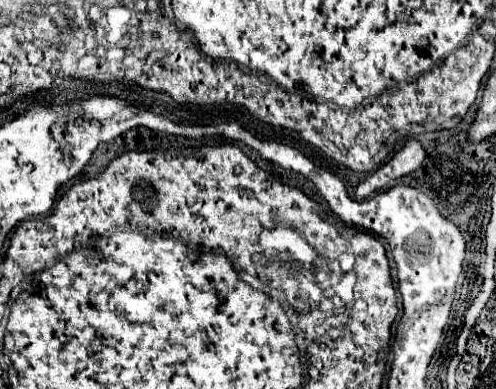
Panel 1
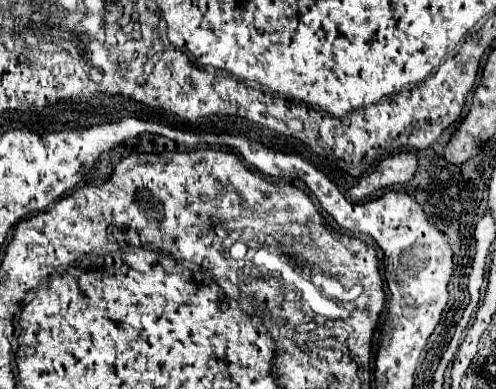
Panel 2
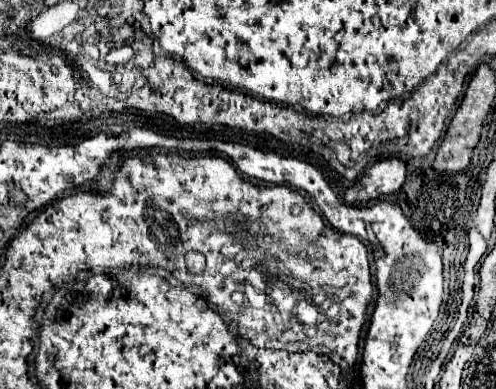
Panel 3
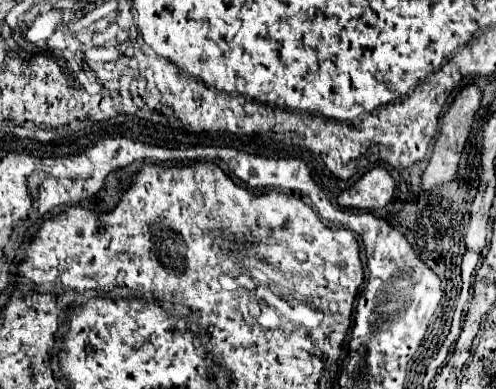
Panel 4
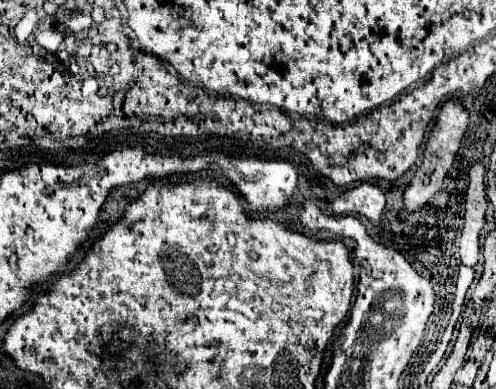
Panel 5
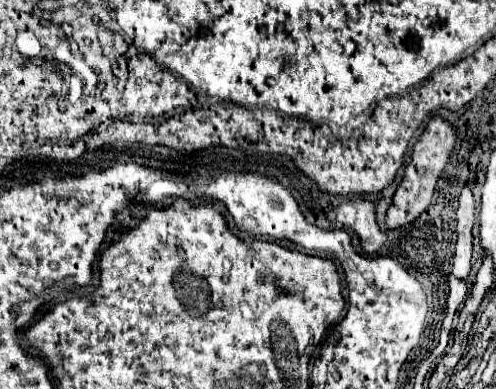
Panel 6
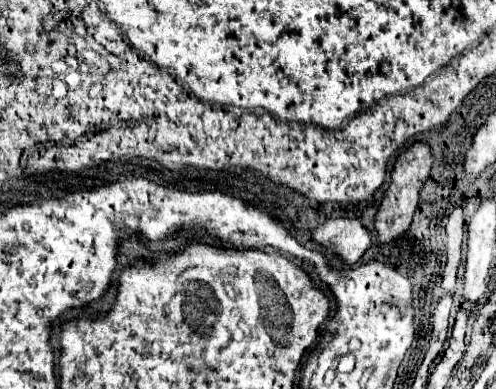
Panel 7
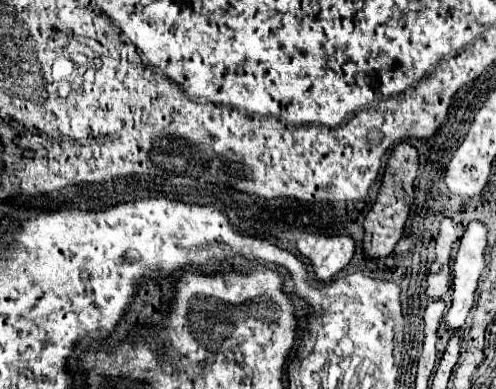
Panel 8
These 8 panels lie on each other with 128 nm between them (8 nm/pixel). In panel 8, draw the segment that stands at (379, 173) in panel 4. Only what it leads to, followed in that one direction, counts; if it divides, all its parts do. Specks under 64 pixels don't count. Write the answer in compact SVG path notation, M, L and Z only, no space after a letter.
M302 234L296 240L296 248L304 258L310 260L314 270L314 280L318 282L330 280L334 274L346 268L354 256L354 240L346 234L320 236L320 238Z

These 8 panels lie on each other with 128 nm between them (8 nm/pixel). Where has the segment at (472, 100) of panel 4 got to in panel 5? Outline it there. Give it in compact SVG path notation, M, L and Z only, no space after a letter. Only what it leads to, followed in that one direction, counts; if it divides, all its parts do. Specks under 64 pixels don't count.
M448 100L440 108L440 114L438 114L438 118L434 122L430 138L426 142L422 164L416 170L414 178L410 180L408 188L404 190L404 210L400 212L400 220L406 220L412 212L426 206L430 202L430 198L442 188L442 178L446 178L446 174L448 174L448 170L450 170L450 166L452 166L454 158L456 158L456 152L458 152L458 148L462 144L462 138L466 134L466 126L468 126L468 110L460 108L458 100Z

